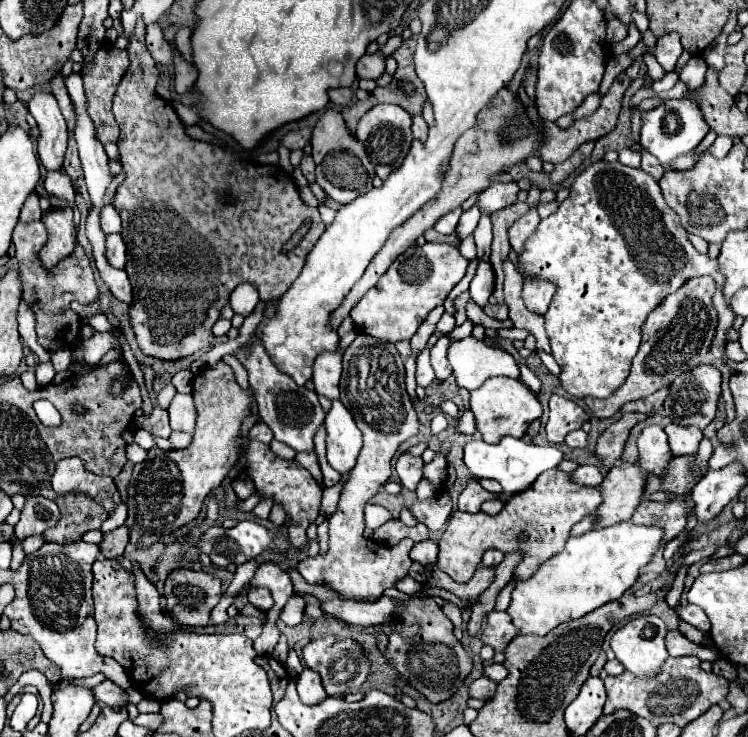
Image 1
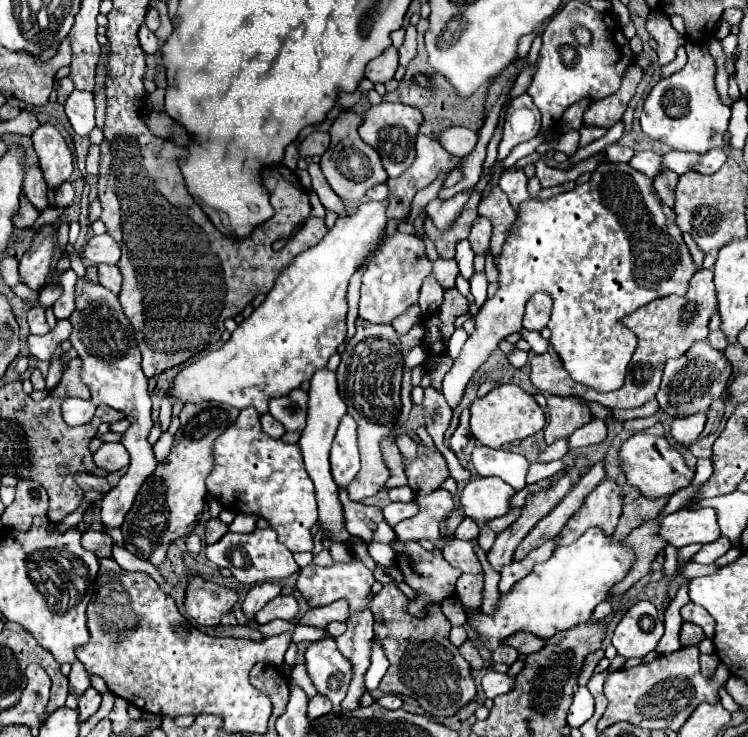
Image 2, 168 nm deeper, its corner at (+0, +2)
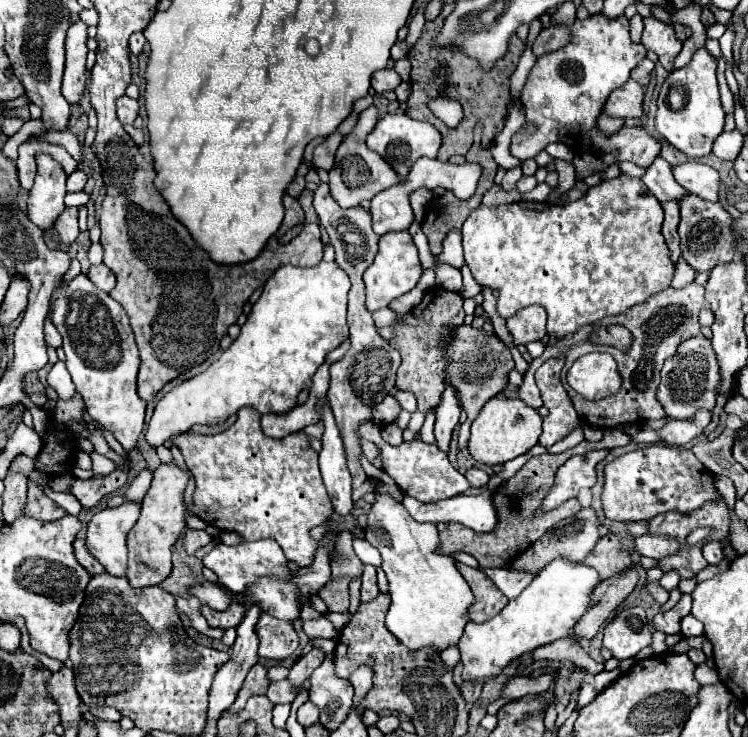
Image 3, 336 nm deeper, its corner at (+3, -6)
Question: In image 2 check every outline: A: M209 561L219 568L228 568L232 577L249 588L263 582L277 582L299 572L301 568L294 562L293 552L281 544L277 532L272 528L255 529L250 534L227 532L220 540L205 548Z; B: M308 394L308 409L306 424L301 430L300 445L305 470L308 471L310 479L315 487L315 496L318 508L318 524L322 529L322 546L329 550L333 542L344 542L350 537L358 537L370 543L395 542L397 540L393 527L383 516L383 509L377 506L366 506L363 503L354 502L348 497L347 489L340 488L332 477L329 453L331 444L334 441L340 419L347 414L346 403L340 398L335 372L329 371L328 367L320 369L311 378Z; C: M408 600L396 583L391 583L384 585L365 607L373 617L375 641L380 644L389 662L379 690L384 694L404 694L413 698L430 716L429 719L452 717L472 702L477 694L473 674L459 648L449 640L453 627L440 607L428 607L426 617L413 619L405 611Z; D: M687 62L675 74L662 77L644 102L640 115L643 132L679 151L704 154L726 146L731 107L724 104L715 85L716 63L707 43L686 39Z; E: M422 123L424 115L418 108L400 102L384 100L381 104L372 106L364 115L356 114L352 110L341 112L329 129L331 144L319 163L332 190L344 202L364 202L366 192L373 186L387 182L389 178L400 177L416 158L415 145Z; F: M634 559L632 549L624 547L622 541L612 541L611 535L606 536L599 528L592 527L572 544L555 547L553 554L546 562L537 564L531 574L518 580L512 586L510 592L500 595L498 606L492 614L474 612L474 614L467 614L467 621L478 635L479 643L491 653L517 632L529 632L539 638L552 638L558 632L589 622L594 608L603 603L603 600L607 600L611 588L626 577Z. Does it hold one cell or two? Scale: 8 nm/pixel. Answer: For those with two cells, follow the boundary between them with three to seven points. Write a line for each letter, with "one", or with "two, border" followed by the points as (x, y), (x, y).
A: one
B: two, border (339, 486), (337, 496), (343, 507), (344, 527), (350, 536)
C: one
D: one
E: two, border (363, 115), (362, 123), (358, 127), (358, 134), (379, 154), (381, 164), (389, 177)
F: one

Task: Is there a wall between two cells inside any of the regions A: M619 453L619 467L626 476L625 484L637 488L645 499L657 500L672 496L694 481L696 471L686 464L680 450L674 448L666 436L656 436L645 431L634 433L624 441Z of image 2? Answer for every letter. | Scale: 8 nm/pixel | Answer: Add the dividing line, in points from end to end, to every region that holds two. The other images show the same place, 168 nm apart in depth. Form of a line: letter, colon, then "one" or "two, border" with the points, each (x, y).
A: one

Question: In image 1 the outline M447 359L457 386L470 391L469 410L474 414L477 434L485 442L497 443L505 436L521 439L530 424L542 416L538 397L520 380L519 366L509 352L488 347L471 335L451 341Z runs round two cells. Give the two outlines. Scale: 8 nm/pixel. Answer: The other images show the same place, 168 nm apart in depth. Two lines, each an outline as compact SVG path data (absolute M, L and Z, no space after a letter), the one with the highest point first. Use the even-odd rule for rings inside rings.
M472 335L451 341L447 359L457 386L469 391L480 388L493 376L520 379L519 366L509 352L488 347Z
M507 376L488 378L480 388L470 391L469 400L469 410L474 414L477 434L489 443L497 443L505 436L521 439L530 424L543 413L538 397L520 379Z

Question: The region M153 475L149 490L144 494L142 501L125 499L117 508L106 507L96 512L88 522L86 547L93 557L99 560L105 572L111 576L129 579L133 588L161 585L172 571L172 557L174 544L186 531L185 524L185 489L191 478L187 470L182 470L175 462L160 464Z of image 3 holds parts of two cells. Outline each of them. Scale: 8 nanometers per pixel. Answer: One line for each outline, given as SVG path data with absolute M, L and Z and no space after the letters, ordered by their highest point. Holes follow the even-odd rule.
M175 462L160 465L154 472L149 490L142 498L139 519L127 534L126 577L133 588L161 585L167 579L172 571L173 545L186 531L183 496L191 476Z
M125 499L125 502L117 508L106 507L96 512L88 522L86 547L93 557L99 560L99 563L105 568L105 572L111 576L126 577L126 569L128 569L127 534L139 519L141 505L142 501Z

